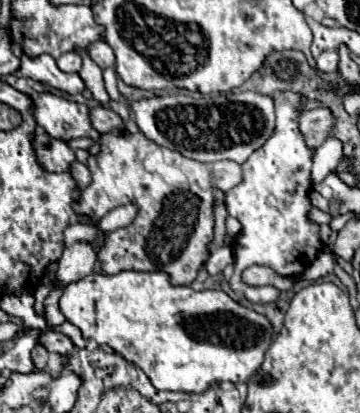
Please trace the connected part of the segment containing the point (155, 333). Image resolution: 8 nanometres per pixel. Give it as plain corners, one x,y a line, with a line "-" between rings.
120,272
114,276
90,274
64,288
58,306
66,320
82,330
84,338
94,338
100,346
110,346
128,362
140,366
158,390
198,394
222,380
232,384
248,382
258,374
264,354
272,344
272,324
266,316
240,306
222,290
196,292
190,286
172,286
166,272

